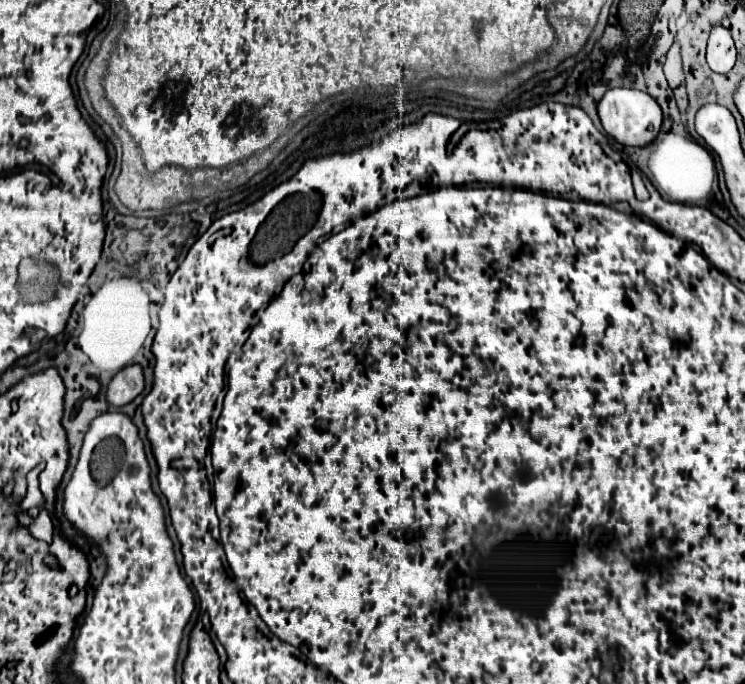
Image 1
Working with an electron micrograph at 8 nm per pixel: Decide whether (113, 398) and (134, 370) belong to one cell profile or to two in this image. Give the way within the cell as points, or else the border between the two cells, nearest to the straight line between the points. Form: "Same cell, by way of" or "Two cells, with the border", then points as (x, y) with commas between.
Same cell, by way of (121, 399)

